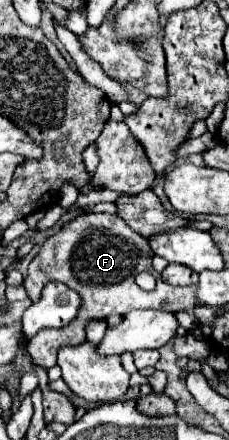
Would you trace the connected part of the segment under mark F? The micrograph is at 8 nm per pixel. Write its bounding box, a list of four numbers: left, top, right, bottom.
[23,214,197,368]

